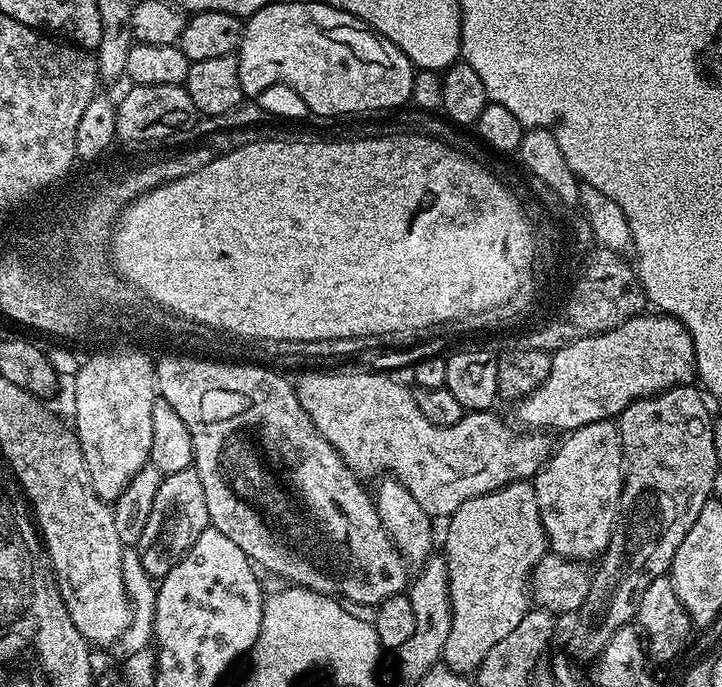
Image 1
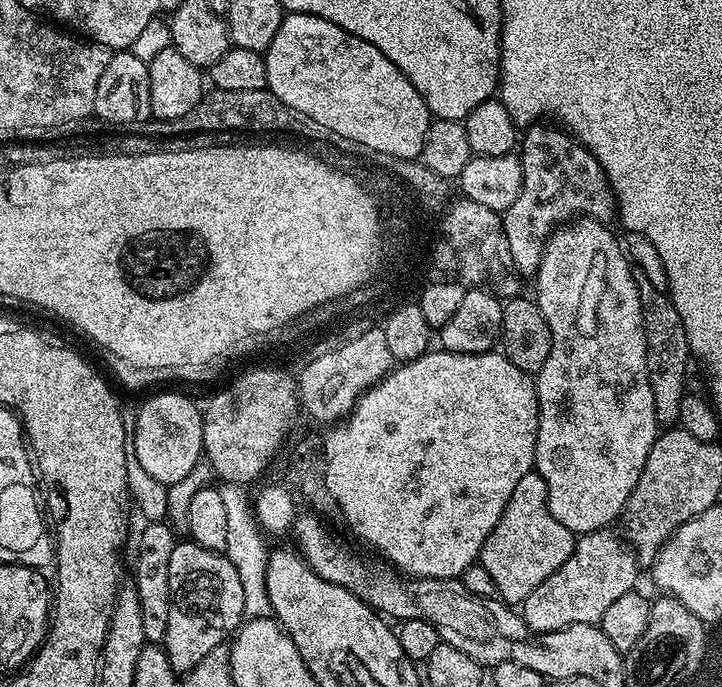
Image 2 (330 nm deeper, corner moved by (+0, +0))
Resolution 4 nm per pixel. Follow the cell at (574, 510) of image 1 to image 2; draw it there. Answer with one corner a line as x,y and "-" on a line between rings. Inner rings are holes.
577,218
567,224
561,224
548,239
544,247
540,267
534,275
536,305
542,310
546,322
550,326
552,345
550,356
542,366
540,372
535,373
536,393
538,394
538,434
536,435
536,463
534,470
546,482
548,491
548,505
550,514
562,522
574,534
598,532
609,527
612,519
619,517
624,511
626,502
638,486
638,478
642,474
642,466
646,466
646,458
650,454
650,446
654,446
658,435
656,411
654,410
654,390
650,390
648,377
648,347
644,333
644,319
642,318
642,302
638,294
638,286
634,282
632,273
633,265
630,263
625,249
616,241
616,236
611,232
607,223
587,218

